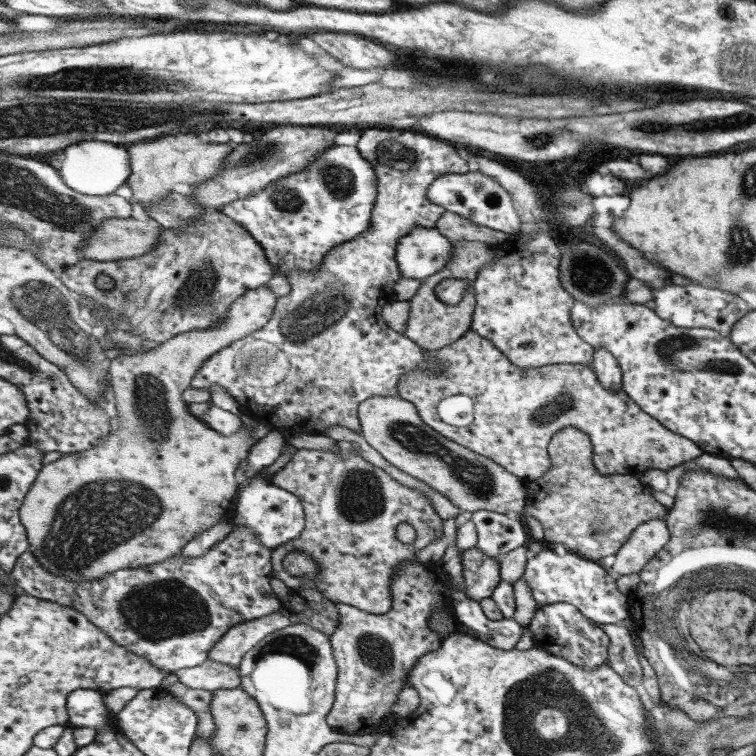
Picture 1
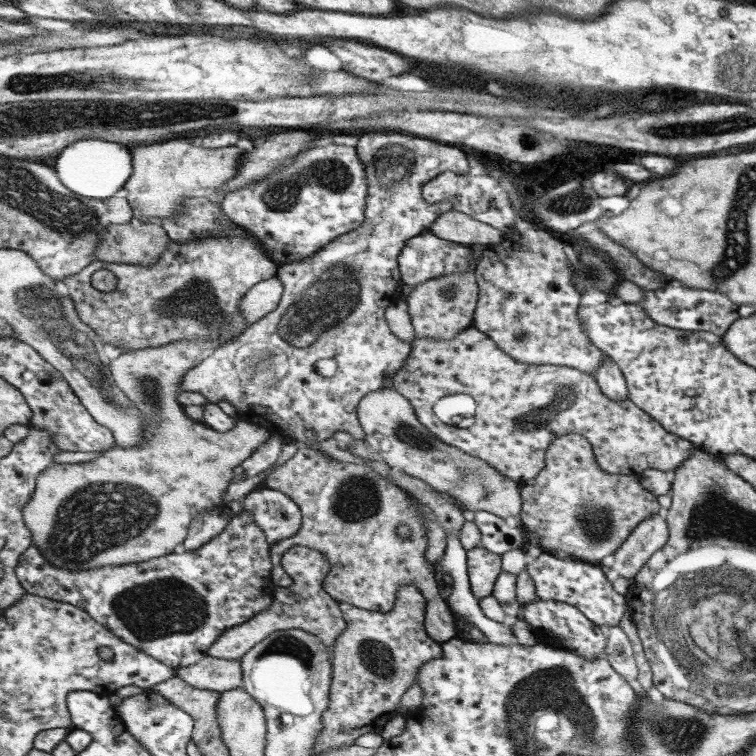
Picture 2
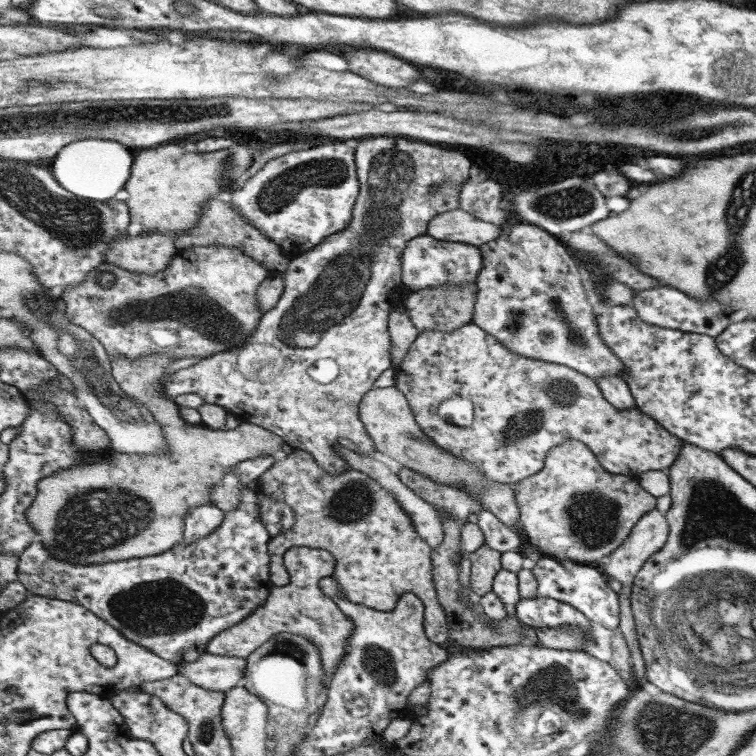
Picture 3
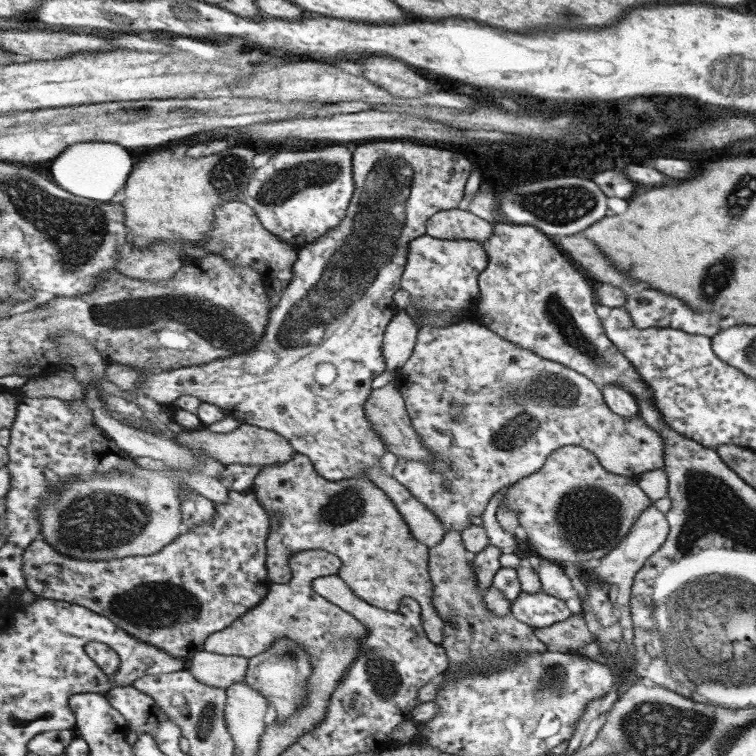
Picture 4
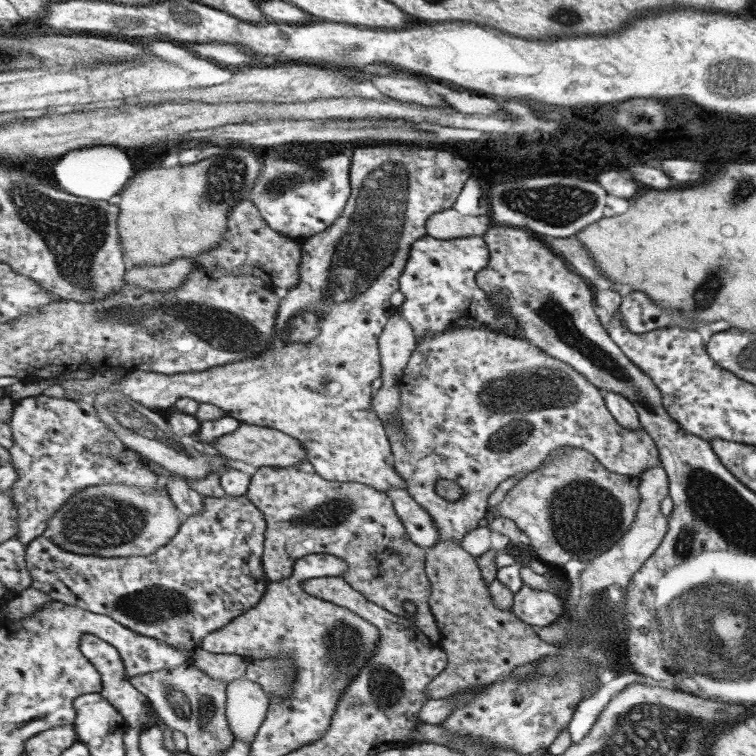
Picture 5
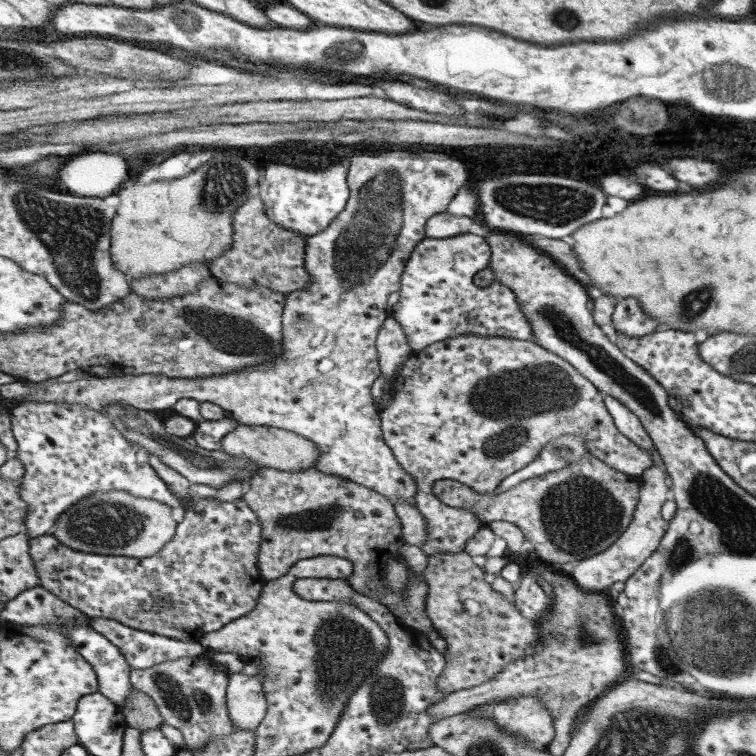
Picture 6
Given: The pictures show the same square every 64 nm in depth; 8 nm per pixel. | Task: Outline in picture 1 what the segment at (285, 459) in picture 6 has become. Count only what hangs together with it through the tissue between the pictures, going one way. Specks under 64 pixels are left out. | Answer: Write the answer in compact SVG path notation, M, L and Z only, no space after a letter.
M265 284L239 297L220 325L181 333L146 352L113 360L113 398L117 398L119 412L113 432L101 446L93 446L93 450L67 453L46 464L21 506L20 517L28 531L31 549L48 570L68 575L75 582L84 582L101 580L125 568L141 568L168 561L172 556L180 555L198 534L221 522L229 508L237 505L235 472L240 468L240 462L247 458L251 447L266 438L271 430L258 424L253 429L241 426L235 435L220 434L192 414L184 394L192 387L197 366L236 340L265 328L272 319L278 300L276 292Z

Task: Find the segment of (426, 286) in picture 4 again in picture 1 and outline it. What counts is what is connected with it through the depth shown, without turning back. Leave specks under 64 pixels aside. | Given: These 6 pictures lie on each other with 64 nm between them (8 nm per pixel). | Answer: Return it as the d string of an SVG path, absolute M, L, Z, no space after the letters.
M436 226L415 227L400 240L397 257L403 277L429 278L443 270L451 260L451 240Z

